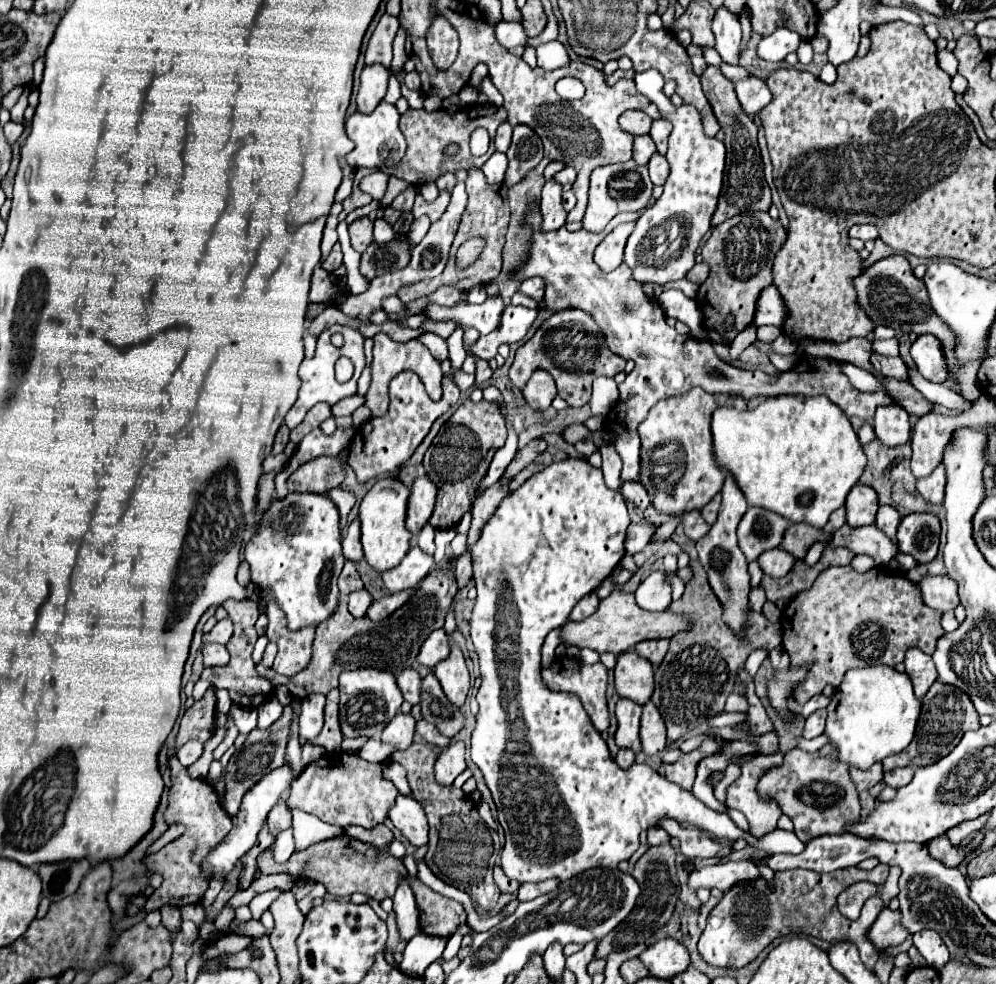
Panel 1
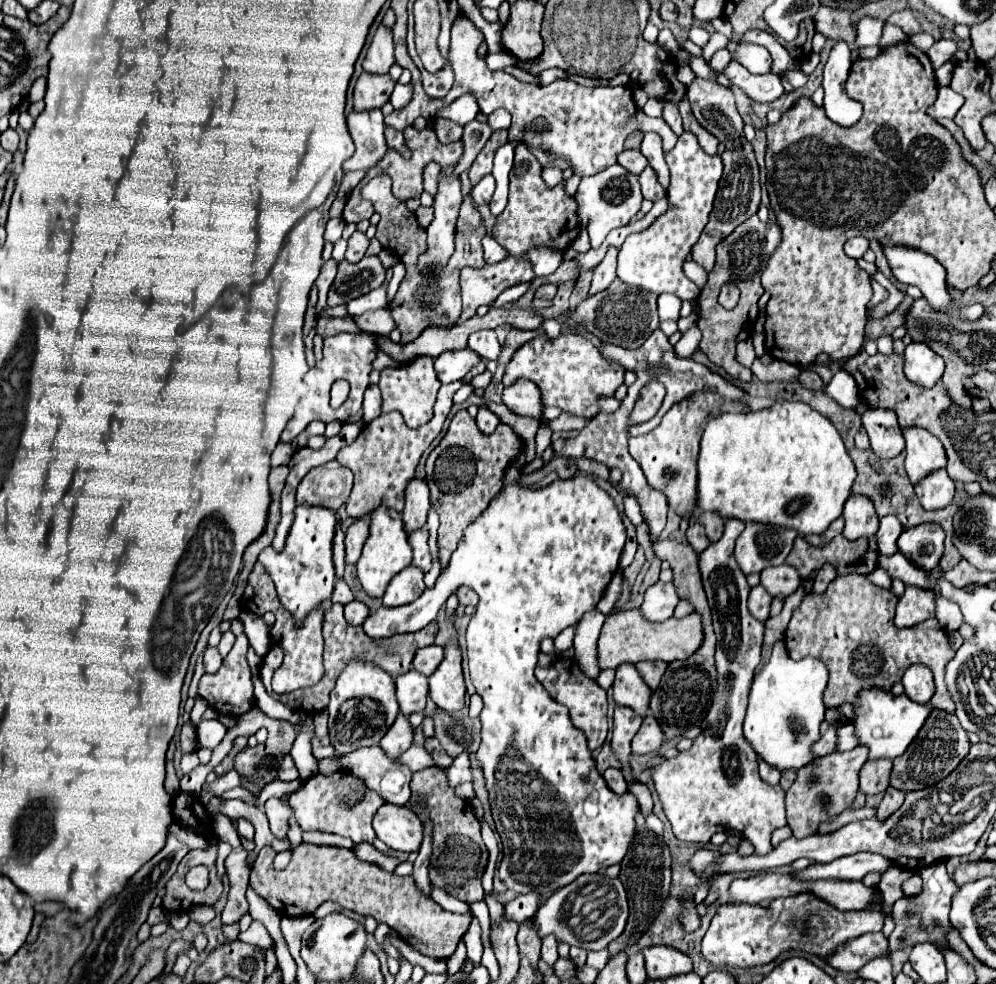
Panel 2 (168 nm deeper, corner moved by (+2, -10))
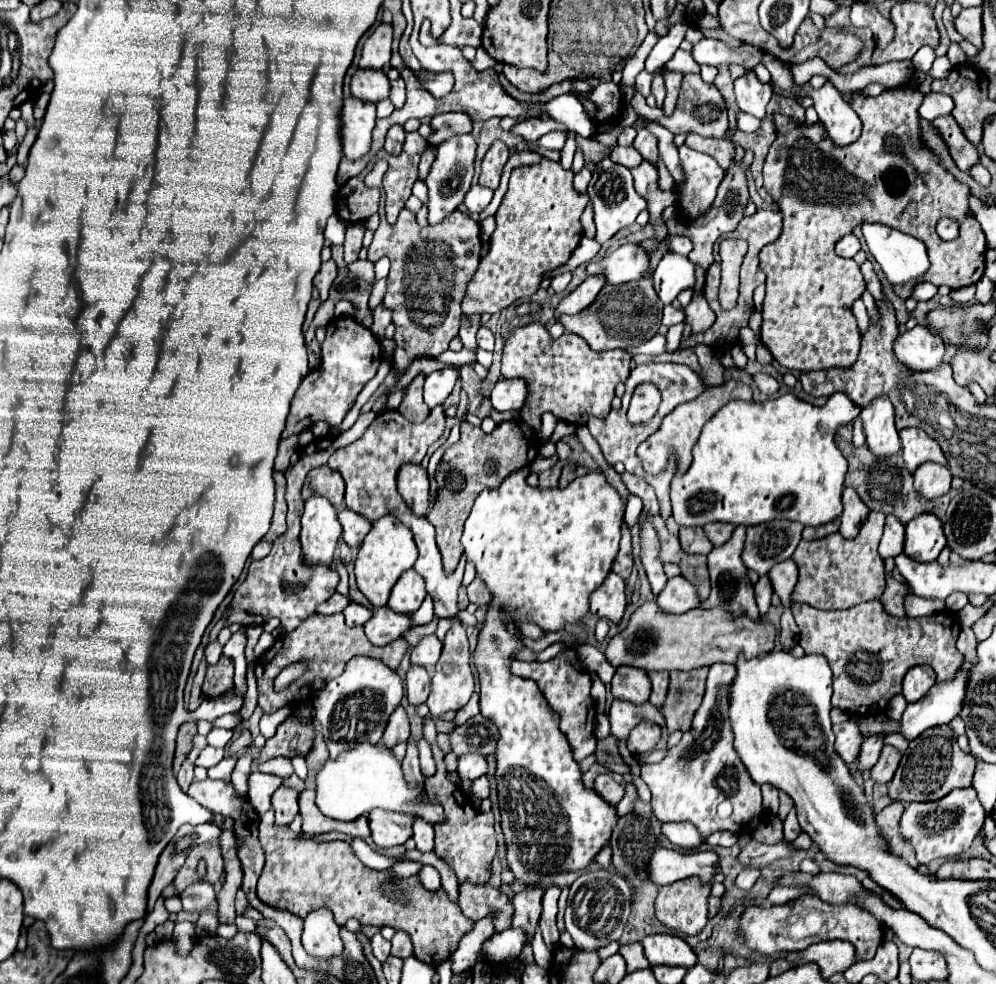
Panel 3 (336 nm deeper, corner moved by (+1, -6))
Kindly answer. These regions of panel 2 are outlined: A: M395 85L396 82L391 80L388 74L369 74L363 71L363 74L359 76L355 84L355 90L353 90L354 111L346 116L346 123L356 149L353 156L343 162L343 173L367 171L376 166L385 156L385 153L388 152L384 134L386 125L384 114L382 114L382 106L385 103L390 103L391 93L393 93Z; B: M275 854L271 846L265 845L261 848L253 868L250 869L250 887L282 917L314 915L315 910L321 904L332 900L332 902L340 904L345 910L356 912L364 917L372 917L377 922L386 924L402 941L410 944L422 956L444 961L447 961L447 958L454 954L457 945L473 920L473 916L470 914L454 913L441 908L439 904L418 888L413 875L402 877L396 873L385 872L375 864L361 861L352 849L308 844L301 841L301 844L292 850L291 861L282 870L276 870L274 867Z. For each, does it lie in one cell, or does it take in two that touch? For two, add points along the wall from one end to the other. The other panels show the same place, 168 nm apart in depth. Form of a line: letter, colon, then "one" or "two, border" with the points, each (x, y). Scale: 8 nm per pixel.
A: two, border (381, 109), (367, 110), (354, 111)
B: one

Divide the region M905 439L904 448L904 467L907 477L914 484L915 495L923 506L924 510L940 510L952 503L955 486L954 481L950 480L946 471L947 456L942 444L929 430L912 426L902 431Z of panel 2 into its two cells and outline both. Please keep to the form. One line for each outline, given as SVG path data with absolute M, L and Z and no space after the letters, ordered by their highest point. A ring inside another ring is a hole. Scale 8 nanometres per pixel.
M912 426L902 431L905 439L904 467L912 484L923 480L924 476L946 468L947 456L942 444L929 430Z
M946 468L934 470L914 485L915 495L924 510L940 510L952 503L955 486L950 480Z

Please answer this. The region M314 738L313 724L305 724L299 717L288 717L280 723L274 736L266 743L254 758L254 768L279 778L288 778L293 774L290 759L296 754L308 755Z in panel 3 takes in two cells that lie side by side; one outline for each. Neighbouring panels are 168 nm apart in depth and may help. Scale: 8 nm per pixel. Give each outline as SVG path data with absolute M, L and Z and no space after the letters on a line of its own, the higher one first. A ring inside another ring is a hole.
M288 717L280 723L274 736L266 743L254 758L254 765L260 765L276 757L291 759L296 754L308 755L314 738L313 724L305 724L299 717Z
M276 757L260 765L254 765L254 768L269 774L275 774L279 778L288 778L293 774L293 764L287 757Z

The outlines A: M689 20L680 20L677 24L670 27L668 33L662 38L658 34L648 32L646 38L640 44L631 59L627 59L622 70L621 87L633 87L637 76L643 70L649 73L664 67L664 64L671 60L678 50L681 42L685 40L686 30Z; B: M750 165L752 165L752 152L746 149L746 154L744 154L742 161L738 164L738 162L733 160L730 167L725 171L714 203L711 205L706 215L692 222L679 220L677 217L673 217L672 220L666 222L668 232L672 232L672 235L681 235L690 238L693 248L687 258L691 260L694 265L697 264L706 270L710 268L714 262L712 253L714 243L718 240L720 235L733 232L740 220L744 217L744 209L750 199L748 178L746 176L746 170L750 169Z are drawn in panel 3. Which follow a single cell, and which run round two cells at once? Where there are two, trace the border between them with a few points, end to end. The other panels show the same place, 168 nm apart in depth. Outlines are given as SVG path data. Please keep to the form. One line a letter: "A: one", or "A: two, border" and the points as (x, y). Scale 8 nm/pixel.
A: two, border (659, 38), (645, 58), (645, 68)
B: one

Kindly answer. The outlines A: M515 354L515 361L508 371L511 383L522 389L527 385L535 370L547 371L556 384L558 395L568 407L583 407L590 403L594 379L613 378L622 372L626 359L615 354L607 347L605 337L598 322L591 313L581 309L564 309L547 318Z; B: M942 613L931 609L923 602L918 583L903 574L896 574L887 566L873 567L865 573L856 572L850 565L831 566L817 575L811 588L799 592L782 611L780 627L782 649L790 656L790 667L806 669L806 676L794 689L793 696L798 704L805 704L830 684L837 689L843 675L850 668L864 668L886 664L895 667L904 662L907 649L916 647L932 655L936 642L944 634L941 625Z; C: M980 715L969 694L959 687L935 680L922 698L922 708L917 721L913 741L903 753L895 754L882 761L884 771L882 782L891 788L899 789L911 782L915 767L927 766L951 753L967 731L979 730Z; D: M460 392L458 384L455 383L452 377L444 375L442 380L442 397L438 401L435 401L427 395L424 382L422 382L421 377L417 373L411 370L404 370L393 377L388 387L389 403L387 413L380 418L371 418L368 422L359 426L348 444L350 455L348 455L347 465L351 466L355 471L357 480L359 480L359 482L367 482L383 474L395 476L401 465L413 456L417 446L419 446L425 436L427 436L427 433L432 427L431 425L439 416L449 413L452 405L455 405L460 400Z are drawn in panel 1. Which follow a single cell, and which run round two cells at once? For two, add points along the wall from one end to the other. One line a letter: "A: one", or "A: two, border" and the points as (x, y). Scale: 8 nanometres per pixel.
A: one
B: one
C: two, border (914, 767), (911, 764), (902, 765), (884, 772)
D: one

